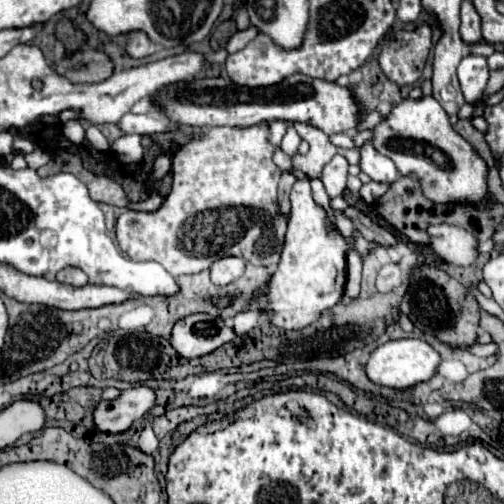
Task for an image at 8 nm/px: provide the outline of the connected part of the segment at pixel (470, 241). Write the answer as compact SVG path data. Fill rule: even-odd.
M438 224L430 226L428 234L430 234L430 248L448 264L470 266L480 254L476 236L462 228Z

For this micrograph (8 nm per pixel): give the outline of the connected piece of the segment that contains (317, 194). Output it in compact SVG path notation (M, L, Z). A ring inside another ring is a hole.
M316 178L316 180L312 180L310 182L312 184L312 192L314 192L314 198L316 198L316 202L320 202L324 208L326 208L326 212L328 212L328 220L330 222L334 222L334 218L332 218L332 212L330 212L330 206L328 206L328 194L326 194L326 190L324 190L324 184Z

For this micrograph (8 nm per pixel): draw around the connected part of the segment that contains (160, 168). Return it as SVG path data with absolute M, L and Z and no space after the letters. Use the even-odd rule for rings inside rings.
M166 154L158 156L158 158L156 158L156 162L154 162L154 174L156 174L156 178L166 176L166 174L170 172L170 166L172 166L170 156L166 156Z

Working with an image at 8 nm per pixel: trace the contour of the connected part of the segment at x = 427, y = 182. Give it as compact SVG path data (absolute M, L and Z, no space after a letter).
M432 96L422 100L404 100L394 104L390 116L374 128L372 144L376 150L396 164L400 174L416 174L424 196L432 202L462 202L484 206L490 200L486 188L486 162L472 150L472 146L452 130L448 114Z

